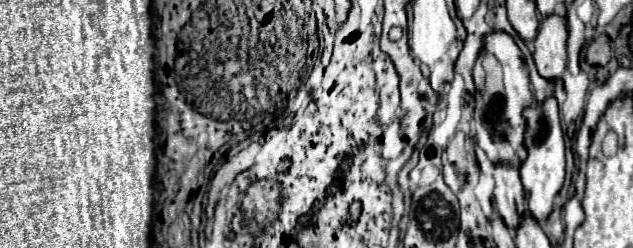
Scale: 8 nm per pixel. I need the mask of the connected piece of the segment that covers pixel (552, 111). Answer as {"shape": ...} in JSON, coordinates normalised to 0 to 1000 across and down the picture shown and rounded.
{"shape":[[[867,391],[861,415],[842,407],[836,440],[829,440],[833,480],[833,528],[829,528],[829,593],[833,593],[833,641],[823,657],[823,730],[833,786],[833,843],[839,875],[845,875],[852,899],[858,899],[870,851],[880,778],[889,754],[893,730],[893,585],[889,585],[889,528],[883,504],[883,448],[880,407]]]}

